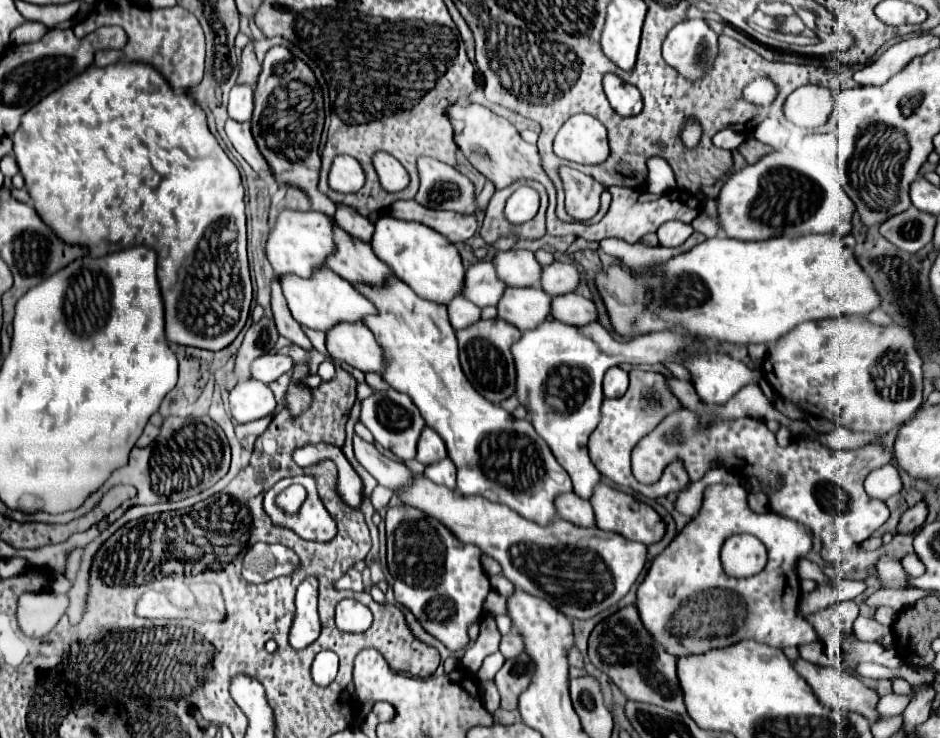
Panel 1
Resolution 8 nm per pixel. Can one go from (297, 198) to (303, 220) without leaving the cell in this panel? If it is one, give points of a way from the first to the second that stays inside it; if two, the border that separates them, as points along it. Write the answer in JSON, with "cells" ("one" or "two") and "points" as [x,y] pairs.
{"cells":"two","points":[[271,225],[275,224],[276,216],[281,211],[287,209],[297,211],[311,210]]}

